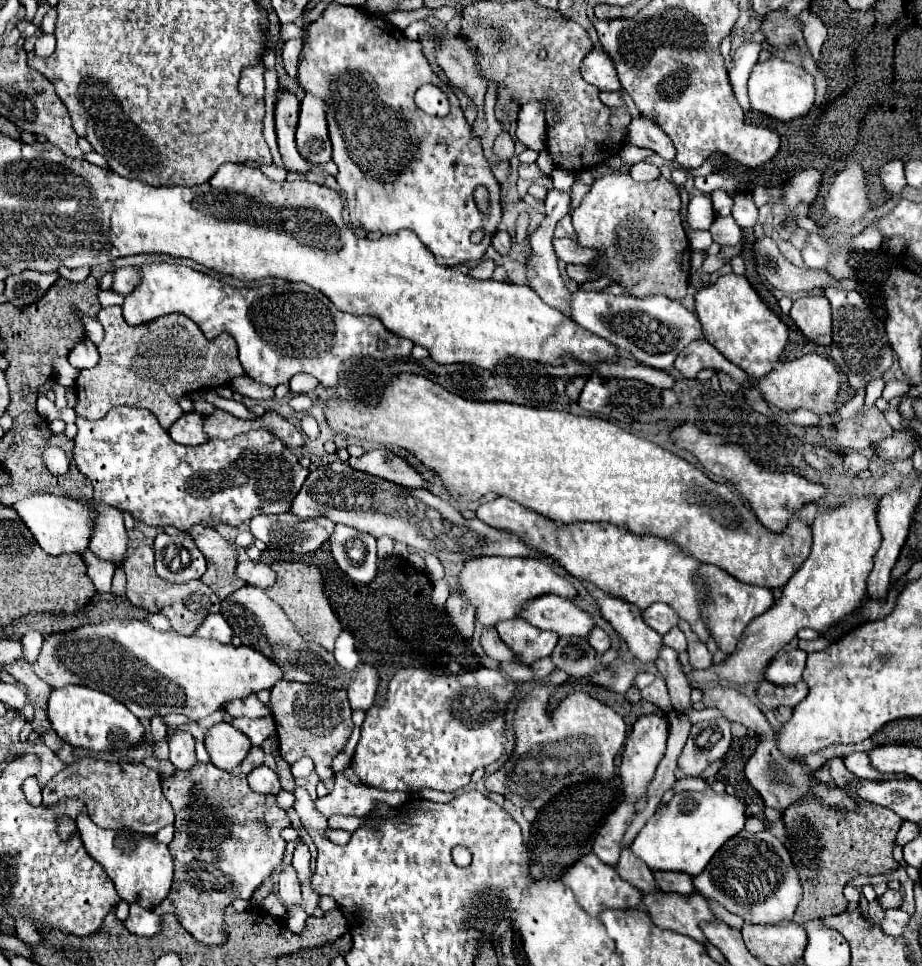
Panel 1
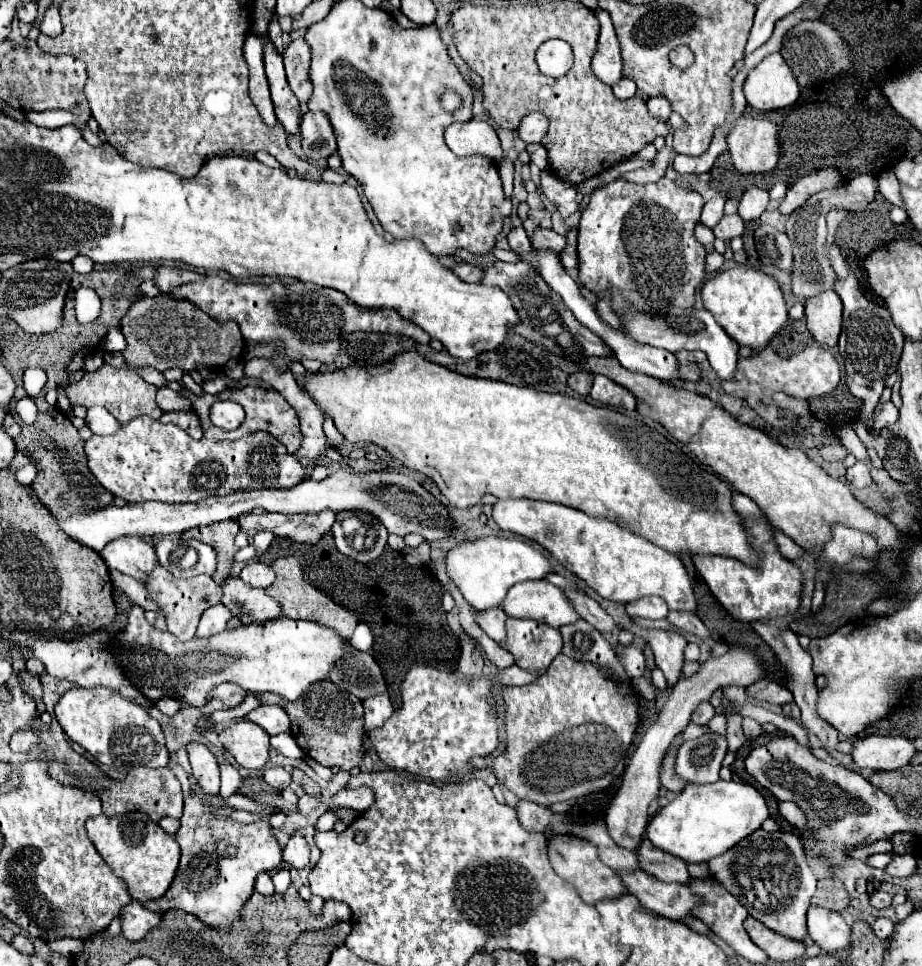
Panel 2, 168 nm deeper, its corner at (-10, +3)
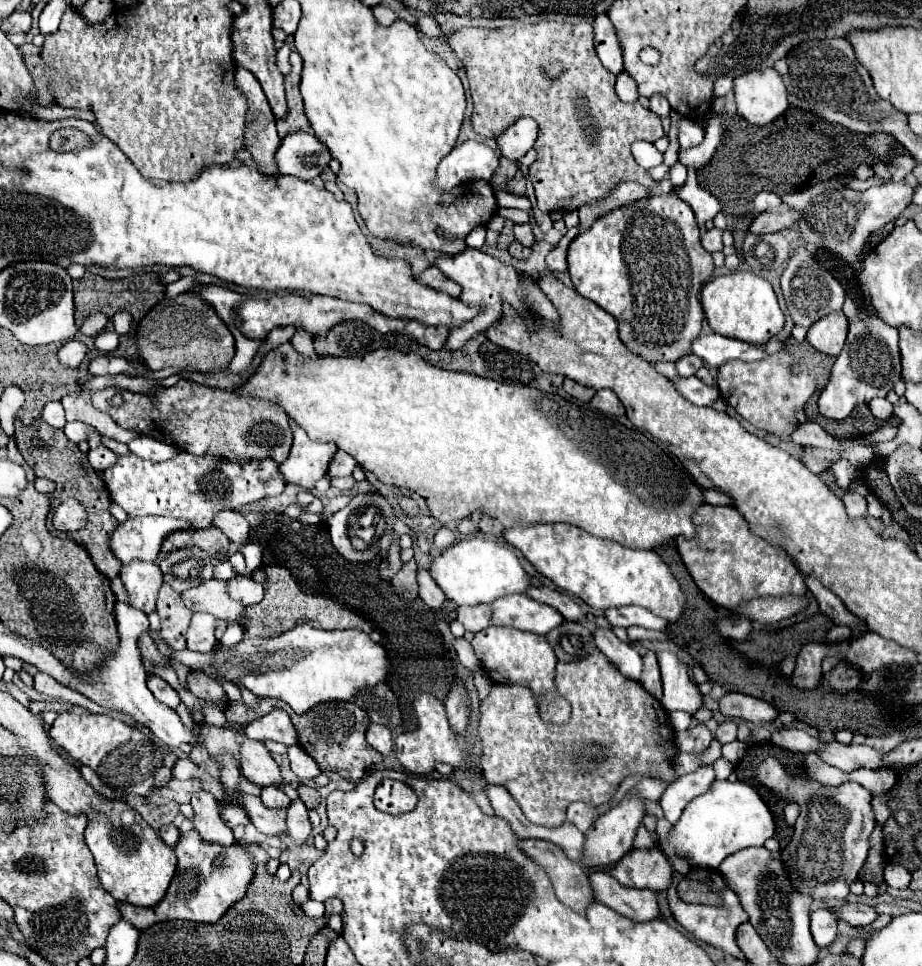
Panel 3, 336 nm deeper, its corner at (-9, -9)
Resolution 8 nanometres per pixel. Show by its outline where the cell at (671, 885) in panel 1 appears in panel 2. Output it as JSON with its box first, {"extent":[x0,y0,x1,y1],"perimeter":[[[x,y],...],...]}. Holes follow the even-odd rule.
{"extent":[636,839,690,883],"perimeter":[[[648,839],[642,841],[642,845],[636,849],[636,855],[640,857],[640,865],[644,865],[642,871],[660,881],[688,883],[690,879],[684,861],[672,857],[670,853],[660,853],[658,849],[654,849],[654,845]]]}

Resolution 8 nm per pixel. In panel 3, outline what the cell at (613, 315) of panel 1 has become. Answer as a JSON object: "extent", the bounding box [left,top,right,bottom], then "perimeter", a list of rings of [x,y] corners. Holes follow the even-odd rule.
{"extent":[691,333,765,369],"perimeter":[[[717,333],[699,335],[691,345],[691,353],[703,359],[709,369],[719,369],[731,359],[759,361],[765,357],[761,345],[747,345],[739,339],[729,339]]]}

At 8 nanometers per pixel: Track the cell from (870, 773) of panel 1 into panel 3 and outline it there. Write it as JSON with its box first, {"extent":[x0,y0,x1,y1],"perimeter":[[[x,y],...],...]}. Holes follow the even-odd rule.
{"extent":[771,729,823,753],"perimeter":[[[783,729],[783,731],[775,731],[771,735],[771,743],[775,743],[777,747],[789,749],[789,751],[801,751],[801,753],[809,753],[809,751],[817,751],[823,747],[821,739],[811,737],[805,731],[799,729]]]}

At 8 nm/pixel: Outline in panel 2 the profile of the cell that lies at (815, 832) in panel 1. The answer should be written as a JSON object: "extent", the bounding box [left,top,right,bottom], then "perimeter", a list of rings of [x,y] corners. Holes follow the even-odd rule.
{"extent":[812,877,848,911],"perimeter":[[[828,877],[818,881],[818,889],[816,889],[816,895],[812,897],[812,905],[842,911],[848,905],[848,893],[836,877]]]}

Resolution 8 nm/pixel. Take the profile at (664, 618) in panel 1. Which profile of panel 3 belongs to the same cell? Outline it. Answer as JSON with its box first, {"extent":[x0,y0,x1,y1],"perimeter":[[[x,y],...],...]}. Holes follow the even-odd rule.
{"extent":[605,605,669,631],"perimeter":[[[637,605],[617,607],[617,609],[611,609],[611,611],[605,611],[605,619],[611,625],[619,625],[619,627],[637,625],[637,627],[657,629],[657,631],[663,631],[669,625],[663,617],[657,617],[655,613],[651,613],[651,611],[643,609],[643,607],[637,607]]]}

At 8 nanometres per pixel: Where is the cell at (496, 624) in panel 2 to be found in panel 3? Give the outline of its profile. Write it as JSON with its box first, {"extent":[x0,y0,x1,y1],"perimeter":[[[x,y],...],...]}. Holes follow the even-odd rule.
{"extent":[457,605,491,633],"perimeter":[[[489,605],[457,607],[457,621],[463,623],[465,631],[479,633],[491,625],[491,607]]]}

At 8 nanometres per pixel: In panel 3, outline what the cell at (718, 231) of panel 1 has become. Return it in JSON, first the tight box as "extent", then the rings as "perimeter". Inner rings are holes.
{"extent":[701,227,723,253],"perimeter":[[[713,227],[711,231],[707,231],[707,233],[703,235],[703,241],[701,241],[703,247],[705,247],[709,253],[713,253],[713,251],[723,251],[721,235],[723,235],[723,231],[717,229],[717,227]]]}

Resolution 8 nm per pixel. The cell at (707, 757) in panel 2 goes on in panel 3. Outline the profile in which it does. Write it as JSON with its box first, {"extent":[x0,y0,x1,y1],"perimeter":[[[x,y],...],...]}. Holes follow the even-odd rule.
{"extent":[661,765,715,823],"perimeter":[[[701,765],[697,771],[689,773],[689,775],[683,775],[679,779],[675,779],[663,793],[661,797],[661,807],[663,807],[663,813],[665,813],[665,819],[669,823],[675,823],[681,813],[683,813],[683,807],[693,801],[695,797],[703,795],[711,783],[715,781],[715,771],[711,765]]]}

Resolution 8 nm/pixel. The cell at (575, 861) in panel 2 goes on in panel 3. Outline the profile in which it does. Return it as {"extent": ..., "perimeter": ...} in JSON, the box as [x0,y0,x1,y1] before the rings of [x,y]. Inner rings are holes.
{"extent":[521,839,595,913],"perimeter":[[[535,839],[521,841],[521,847],[527,855],[531,855],[533,861],[537,861],[545,869],[559,901],[563,901],[577,913],[585,913],[587,907],[595,903],[589,873],[579,863],[571,861],[561,847],[551,845],[549,841]]]}

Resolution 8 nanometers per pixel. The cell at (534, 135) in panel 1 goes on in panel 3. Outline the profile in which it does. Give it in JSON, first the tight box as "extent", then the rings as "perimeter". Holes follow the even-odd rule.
{"extent":[497,117,537,161],"perimeter":[[[523,117],[513,127],[509,127],[503,135],[497,137],[497,145],[499,145],[503,157],[517,161],[533,147],[535,139],[537,139],[535,121]]]}

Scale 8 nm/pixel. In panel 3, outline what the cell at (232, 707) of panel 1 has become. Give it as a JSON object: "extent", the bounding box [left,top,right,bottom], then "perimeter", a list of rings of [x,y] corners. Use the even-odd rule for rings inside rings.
{"extent":[187,673,229,703],"perimeter":[[[203,673],[189,675],[189,677],[187,677],[187,687],[189,687],[189,691],[191,691],[195,697],[199,697],[199,699],[203,699],[203,701],[211,701],[211,703],[213,703],[213,701],[215,701],[215,703],[227,703],[227,701],[229,701],[225,689],[221,687],[221,683],[209,679],[209,677],[203,675]]]}

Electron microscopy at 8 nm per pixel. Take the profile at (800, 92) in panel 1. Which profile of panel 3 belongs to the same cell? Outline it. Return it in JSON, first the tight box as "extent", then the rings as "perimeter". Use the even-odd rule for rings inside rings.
{"extent":[733,67,789,125],"perimeter":[[[773,67],[743,73],[735,79],[733,91],[737,113],[753,125],[767,125],[789,107],[787,89]]]}

